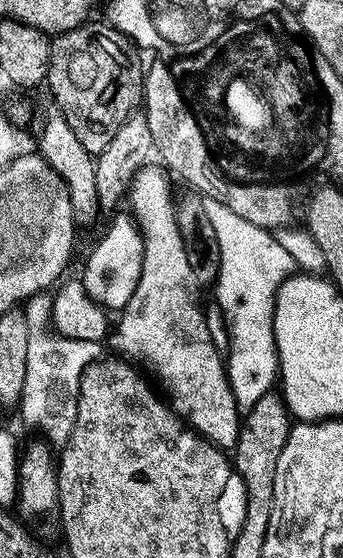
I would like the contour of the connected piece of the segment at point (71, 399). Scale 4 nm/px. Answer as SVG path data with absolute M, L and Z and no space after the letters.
M35 333L27 350L26 383L19 413L23 422L34 430L40 430L47 441L62 450L73 436L77 424L77 402L79 400L81 378L92 364L103 356L103 347L97 343L68 339L60 334Z

